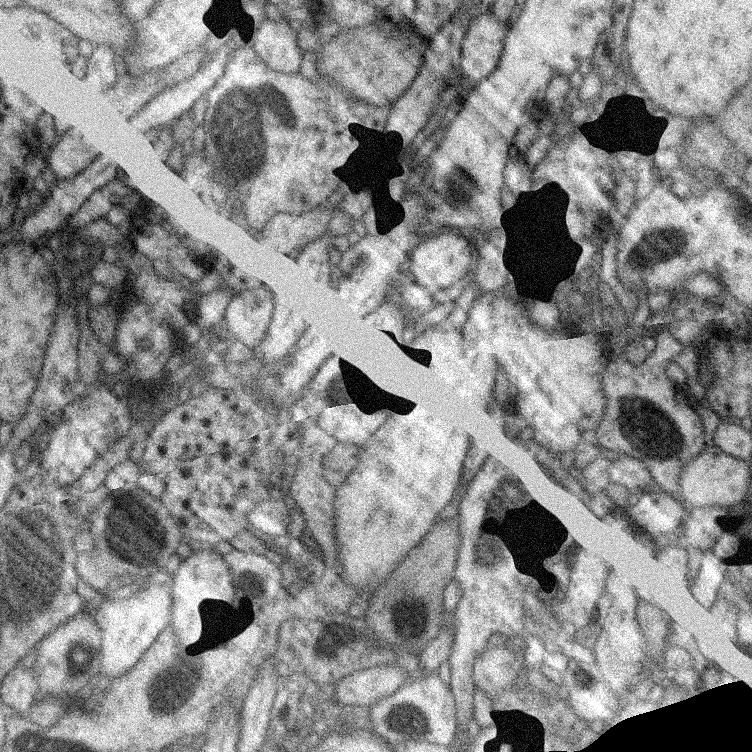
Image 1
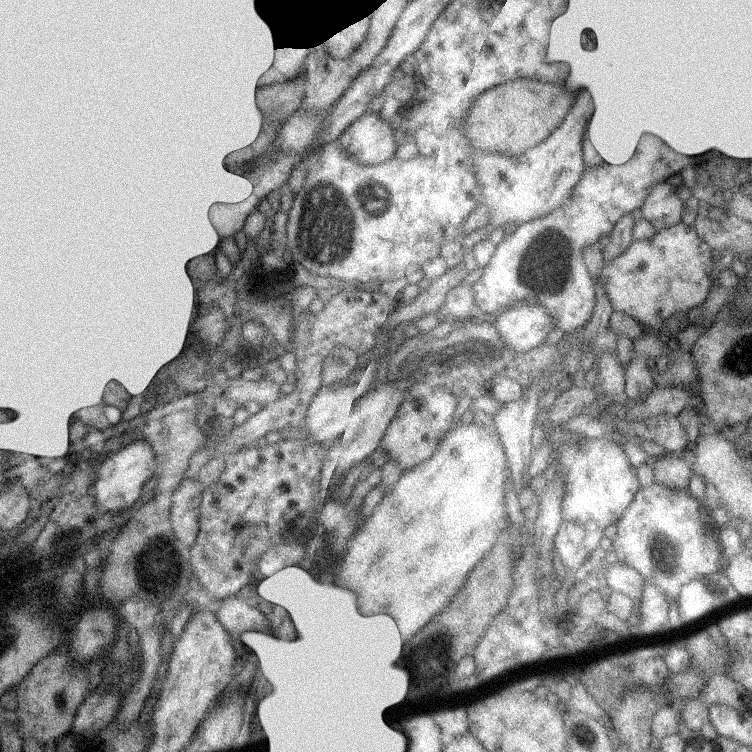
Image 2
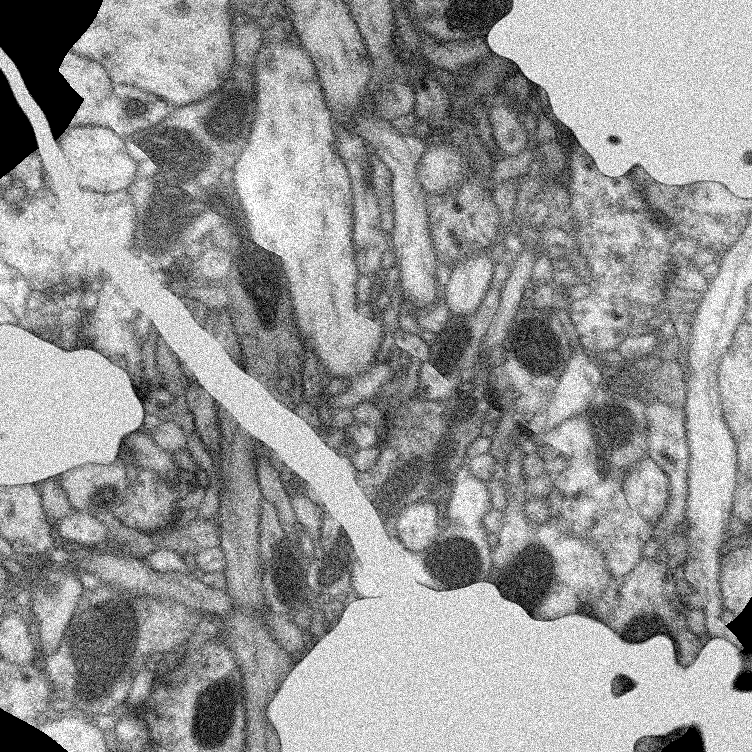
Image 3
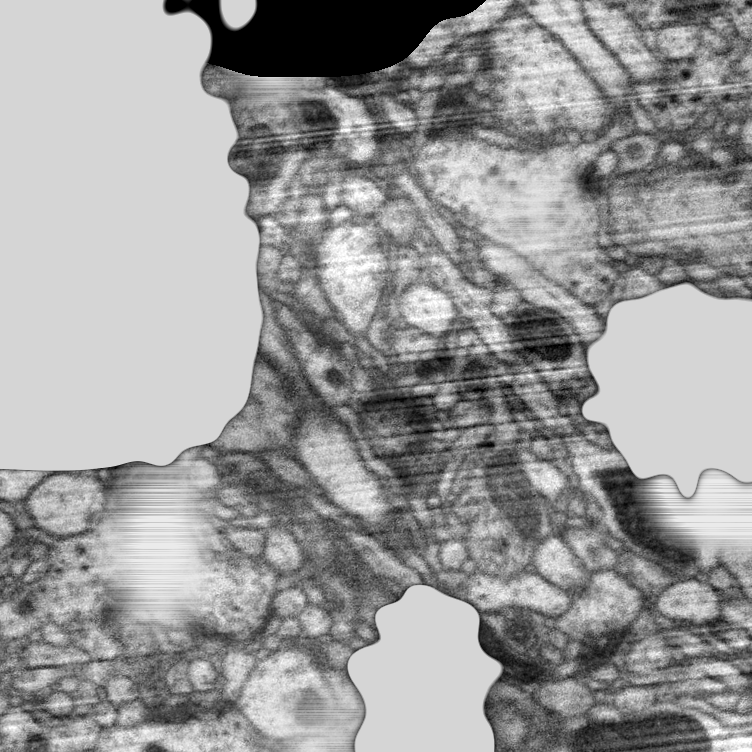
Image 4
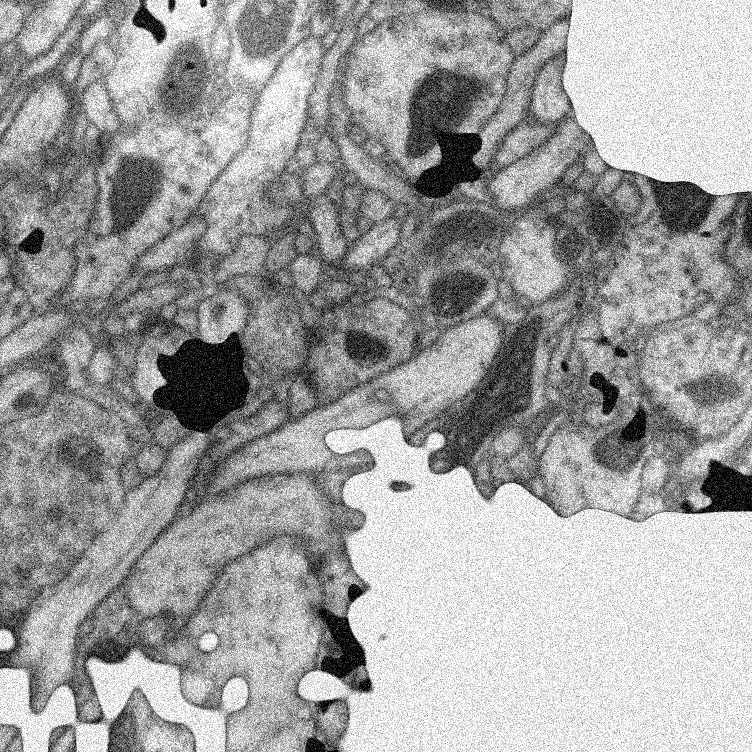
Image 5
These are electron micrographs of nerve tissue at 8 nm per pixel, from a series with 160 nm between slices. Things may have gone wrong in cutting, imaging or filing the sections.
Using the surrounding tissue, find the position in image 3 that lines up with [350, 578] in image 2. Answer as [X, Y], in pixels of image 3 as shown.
[327, 190]

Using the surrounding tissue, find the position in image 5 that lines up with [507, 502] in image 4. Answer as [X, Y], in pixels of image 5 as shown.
[436, 245]

